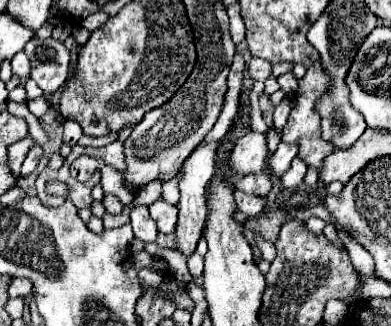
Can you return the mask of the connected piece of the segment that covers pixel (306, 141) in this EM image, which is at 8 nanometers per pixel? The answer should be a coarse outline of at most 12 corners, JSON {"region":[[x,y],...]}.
{"region":[[320,61],[298,81],[282,141],[298,143],[298,157],[320,169],[334,151],[320,137],[314,103],[330,77]]}

